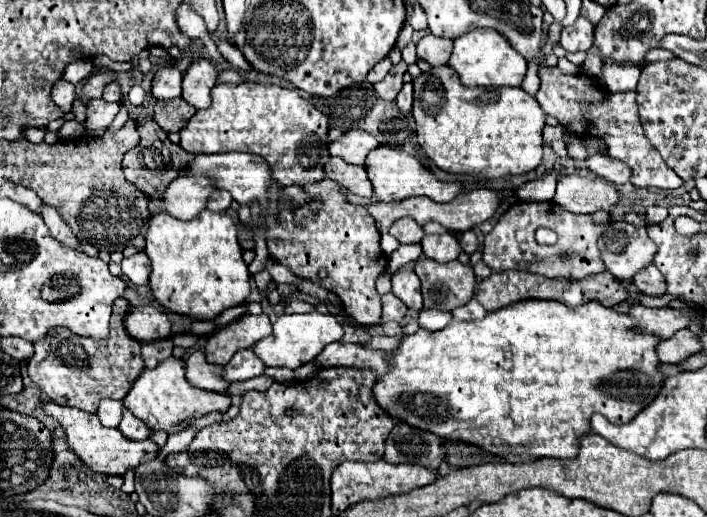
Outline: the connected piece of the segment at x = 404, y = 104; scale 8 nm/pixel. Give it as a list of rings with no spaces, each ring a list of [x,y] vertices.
[[[404,84],[400,94],[396,96],[396,104],[398,108],[402,108],[402,112],[410,112],[412,110],[412,84]]]

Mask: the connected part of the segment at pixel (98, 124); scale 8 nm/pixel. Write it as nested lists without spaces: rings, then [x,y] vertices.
[[[104,98],[92,100],[88,104],[88,118],[86,118],[88,134],[102,136],[102,130],[112,124],[118,110],[120,110],[120,102],[108,102]]]

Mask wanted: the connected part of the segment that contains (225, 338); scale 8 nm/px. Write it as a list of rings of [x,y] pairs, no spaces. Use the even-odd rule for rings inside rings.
[[[244,314],[238,320],[218,328],[208,336],[204,348],[206,360],[210,360],[210,364],[224,366],[238,350],[254,346],[258,340],[270,336],[270,332],[272,332],[272,324],[268,314],[260,314],[260,316]]]

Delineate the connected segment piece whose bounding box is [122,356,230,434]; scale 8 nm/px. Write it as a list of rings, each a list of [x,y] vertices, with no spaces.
[[[174,356],[166,358],[162,364],[158,364],[158,368],[144,368],[144,372],[138,376],[138,380],[134,380],[130,392],[122,402],[150,430],[166,430],[168,434],[180,432],[192,418],[204,416],[214,410],[228,410],[230,406],[230,398],[226,394],[194,388],[184,378],[184,360]]]

